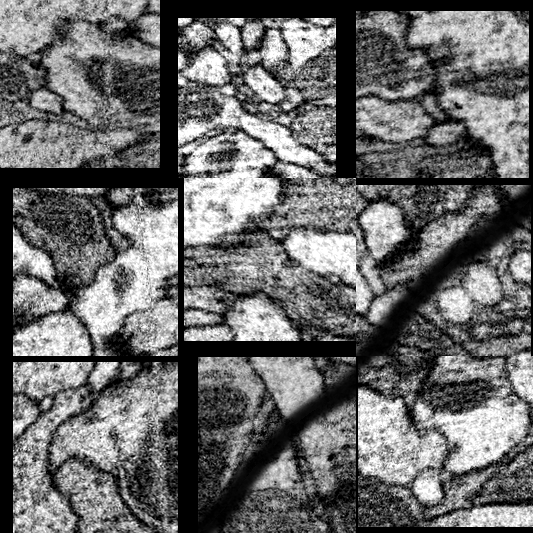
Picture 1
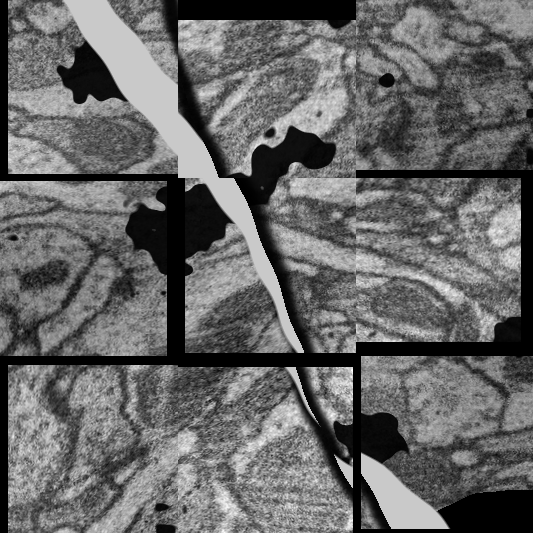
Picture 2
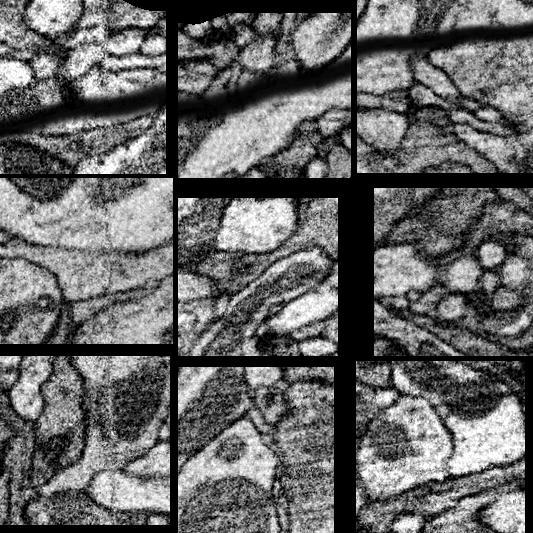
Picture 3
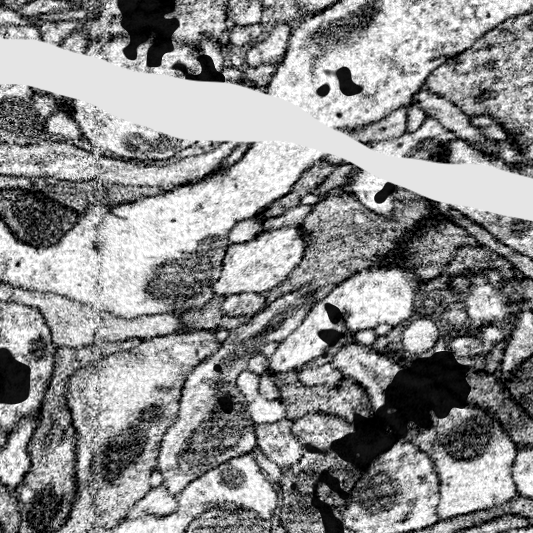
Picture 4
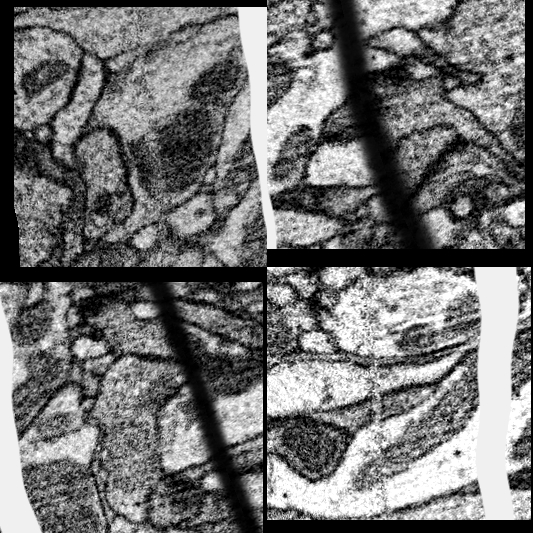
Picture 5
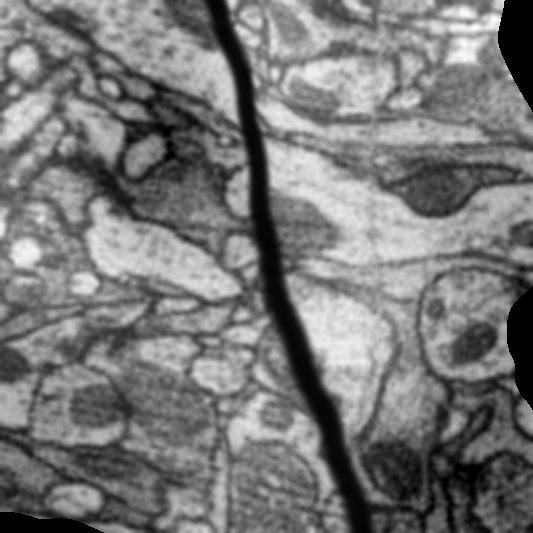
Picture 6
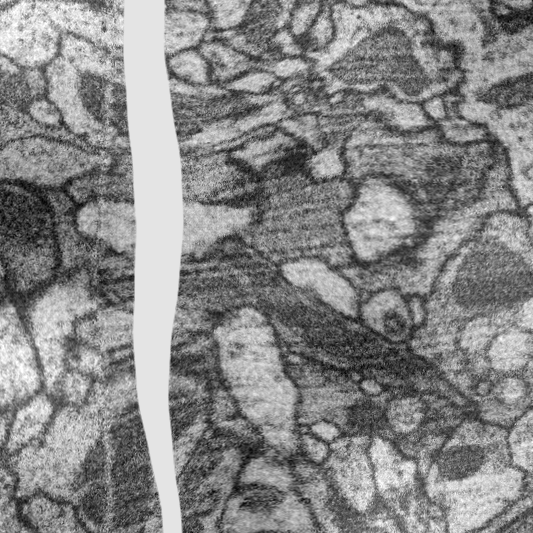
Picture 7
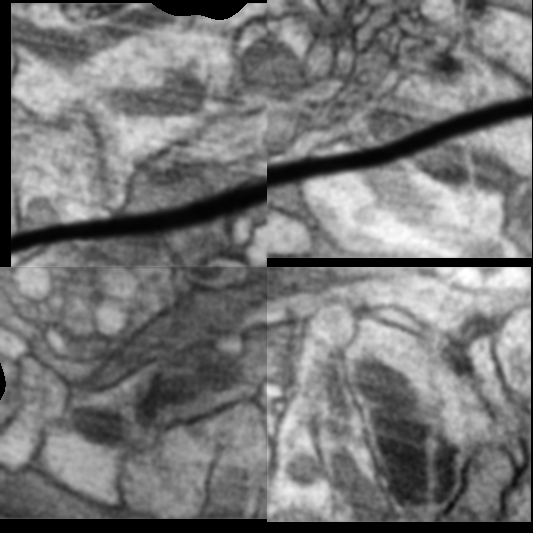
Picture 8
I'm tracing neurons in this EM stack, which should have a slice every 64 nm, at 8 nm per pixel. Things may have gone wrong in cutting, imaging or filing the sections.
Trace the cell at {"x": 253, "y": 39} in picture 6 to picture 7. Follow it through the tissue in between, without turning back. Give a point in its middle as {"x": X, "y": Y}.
{"x": 306, "y": 12}

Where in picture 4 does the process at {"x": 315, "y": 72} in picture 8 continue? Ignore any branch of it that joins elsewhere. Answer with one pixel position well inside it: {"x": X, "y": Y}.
{"x": 272, "y": 50}

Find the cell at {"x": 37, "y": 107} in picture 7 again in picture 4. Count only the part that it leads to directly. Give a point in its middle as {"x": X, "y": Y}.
{"x": 62, "y": 124}

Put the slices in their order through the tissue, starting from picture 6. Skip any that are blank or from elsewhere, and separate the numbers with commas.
6, 4, 3, 5, 2, 8, 1, 7

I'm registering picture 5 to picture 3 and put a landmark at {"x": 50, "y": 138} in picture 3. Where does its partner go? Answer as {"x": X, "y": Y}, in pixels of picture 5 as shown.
{"x": 328, "y": 414}

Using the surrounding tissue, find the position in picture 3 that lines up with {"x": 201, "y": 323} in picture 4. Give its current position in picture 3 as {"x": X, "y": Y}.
{"x": 202, "y": 285}

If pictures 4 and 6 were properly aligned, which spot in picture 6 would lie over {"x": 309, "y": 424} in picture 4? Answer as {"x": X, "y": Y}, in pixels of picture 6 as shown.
{"x": 183, "y": 347}

